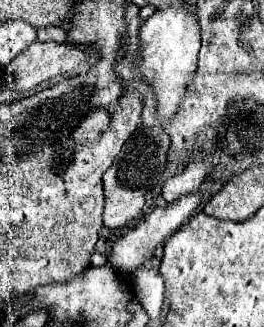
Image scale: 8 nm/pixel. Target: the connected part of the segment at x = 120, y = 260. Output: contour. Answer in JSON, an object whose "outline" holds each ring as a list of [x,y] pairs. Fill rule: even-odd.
{"outline":[[[209,173],[209,177],[205,179],[203,187],[201,187],[197,193],[185,195],[185,197],[181,197],[181,199],[177,199],[177,201],[165,205],[165,207],[157,207],[153,213],[149,213],[149,215],[145,217],[145,221],[143,221],[139,227],[135,227],[135,229],[123,233],[123,235],[115,241],[113,251],[111,251],[111,265],[113,265],[115,269],[119,269],[119,271],[131,273],[143,259],[147,259],[147,257],[153,255],[153,251],[155,251],[155,247],[157,247],[159,243],[163,243],[163,241],[165,241],[169,235],[173,235],[183,223],[187,223],[187,219],[193,217],[193,215],[203,207],[205,199],[207,199],[209,195],[213,195],[215,191],[219,191],[223,185],[225,185],[225,183],[217,183],[217,181],[211,177],[211,173]]]}

